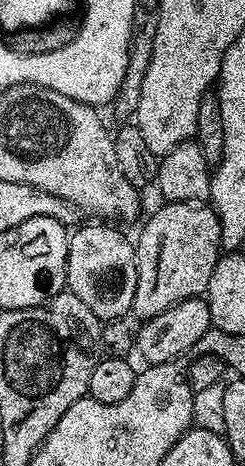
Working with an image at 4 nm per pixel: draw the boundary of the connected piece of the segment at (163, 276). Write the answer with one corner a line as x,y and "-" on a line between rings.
164,202
161,210
156,210
148,218
148,223
134,238
136,263
138,264
138,288
134,288
134,304
131,313
143,320
166,312
174,304
187,298
207,295
210,276
214,276
216,262
222,256
220,245
220,217
211,205
198,202

